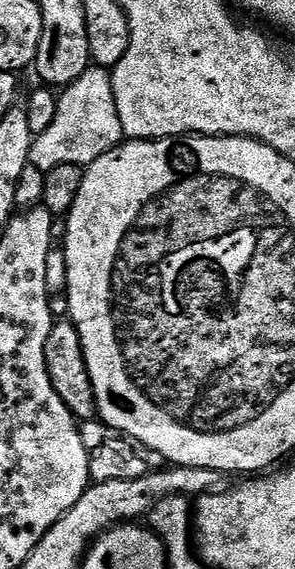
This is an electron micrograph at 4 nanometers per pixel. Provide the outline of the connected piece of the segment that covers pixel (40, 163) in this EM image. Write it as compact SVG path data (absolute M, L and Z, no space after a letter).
M91 66L57 98L58 113L55 121L46 133L35 138L32 145L30 161L35 168L45 173L64 165L87 168L123 142L120 113L116 109L114 96L114 77L107 68Z

